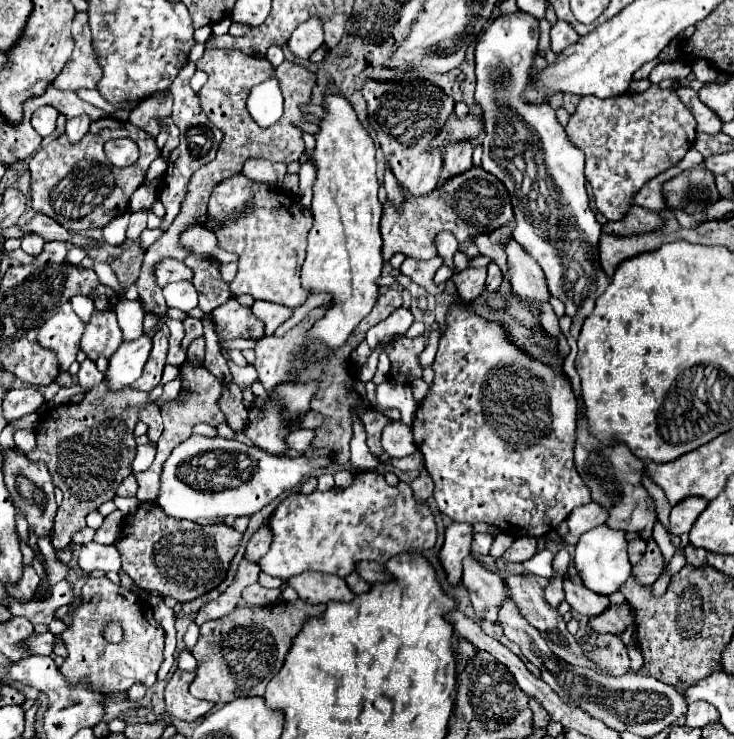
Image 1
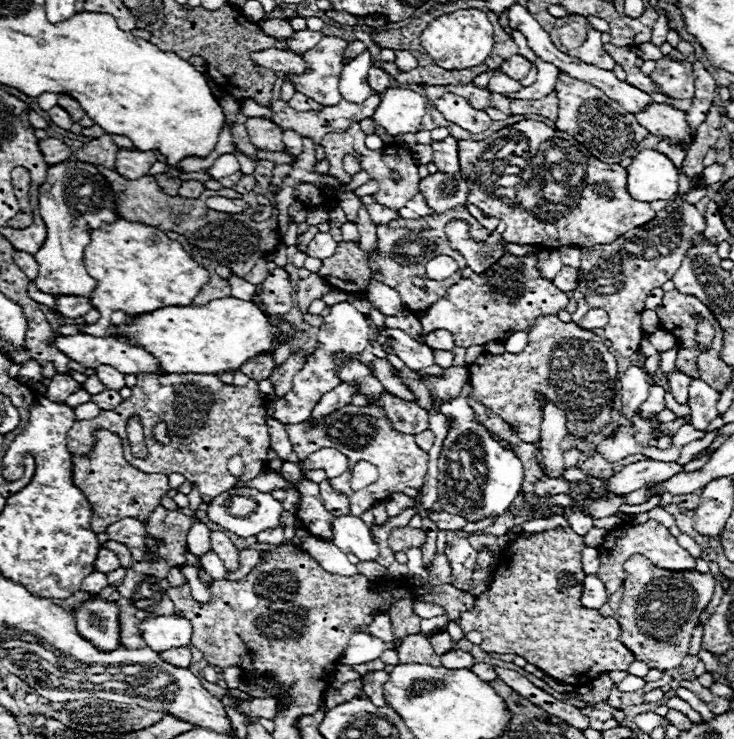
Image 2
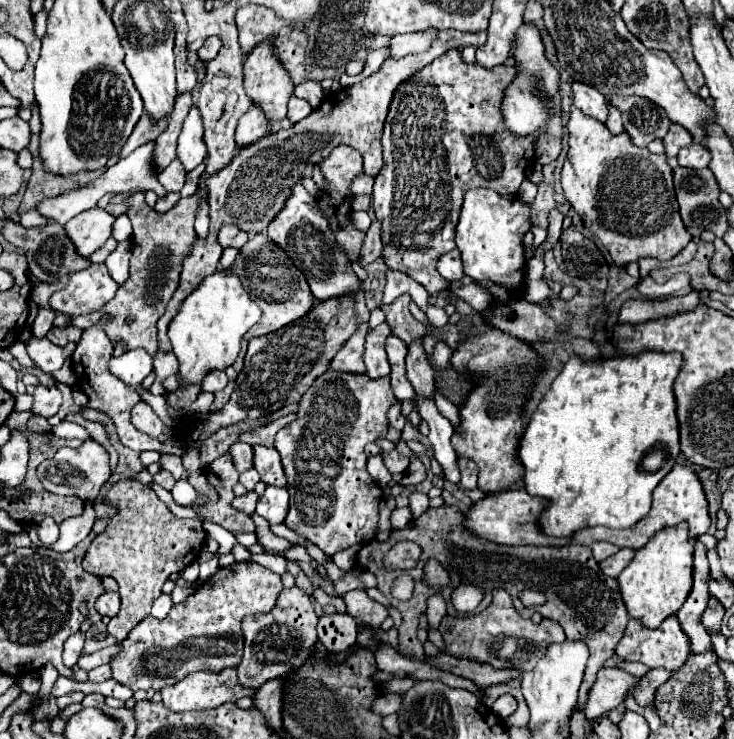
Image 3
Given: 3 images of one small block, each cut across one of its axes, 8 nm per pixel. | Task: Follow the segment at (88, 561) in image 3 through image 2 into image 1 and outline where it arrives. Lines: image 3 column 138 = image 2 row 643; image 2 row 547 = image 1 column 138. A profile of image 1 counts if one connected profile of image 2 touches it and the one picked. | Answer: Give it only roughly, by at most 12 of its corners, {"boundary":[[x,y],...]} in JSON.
{"boundary":[[154,502],[114,542],[144,590],[216,588],[242,534],[168,518]]}

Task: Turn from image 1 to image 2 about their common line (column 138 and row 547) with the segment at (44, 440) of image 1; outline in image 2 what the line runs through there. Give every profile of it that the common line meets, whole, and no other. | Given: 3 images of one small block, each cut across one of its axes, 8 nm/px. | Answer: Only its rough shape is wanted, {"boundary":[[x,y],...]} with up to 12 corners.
{"boundary":[[416,528],[392,530],[388,544],[394,552],[422,546],[426,534]]}

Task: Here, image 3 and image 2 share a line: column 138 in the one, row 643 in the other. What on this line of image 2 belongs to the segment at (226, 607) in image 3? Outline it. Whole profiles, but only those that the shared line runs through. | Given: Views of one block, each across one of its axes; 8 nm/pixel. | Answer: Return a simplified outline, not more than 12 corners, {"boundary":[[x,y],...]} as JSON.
{"boundary":[[626,562],[622,644],[652,670],[688,656],[712,574]]}

